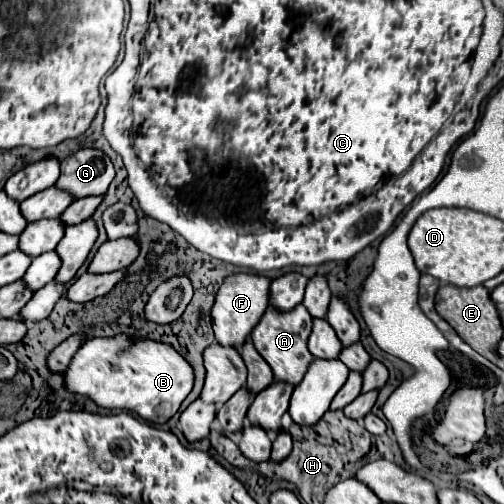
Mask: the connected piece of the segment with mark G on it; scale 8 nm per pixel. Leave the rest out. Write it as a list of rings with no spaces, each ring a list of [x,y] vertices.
[[[80,149],[60,163],[60,177],[54,183],[54,187],[68,191],[72,199],[82,199],[90,195],[104,195],[112,179],[114,179],[112,161],[100,149]]]

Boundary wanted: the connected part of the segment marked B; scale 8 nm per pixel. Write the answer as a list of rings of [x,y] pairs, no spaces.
[[[124,335],[110,337],[110,339],[90,339],[86,341],[72,357],[72,363],[64,371],[64,387],[70,393],[86,395],[102,409],[126,409],[136,415],[140,415],[144,421],[164,425],[170,421],[176,411],[180,409],[180,403],[188,397],[194,385],[194,373],[192,367],[186,363],[182,355],[178,355],[170,345],[156,343],[152,339],[136,339],[130,341]]]

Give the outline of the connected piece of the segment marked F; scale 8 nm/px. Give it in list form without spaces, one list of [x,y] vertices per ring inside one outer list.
[[[238,273],[238,275],[230,275],[224,279],[218,295],[216,295],[216,303],[212,307],[212,323],[214,323],[214,335],[216,341],[222,347],[234,347],[240,349],[246,339],[250,337],[252,329],[256,327],[256,323],[260,321],[260,317],[266,311],[266,303],[268,303],[268,287],[270,287],[270,279],[262,277],[262,275],[248,275],[248,273]]]

